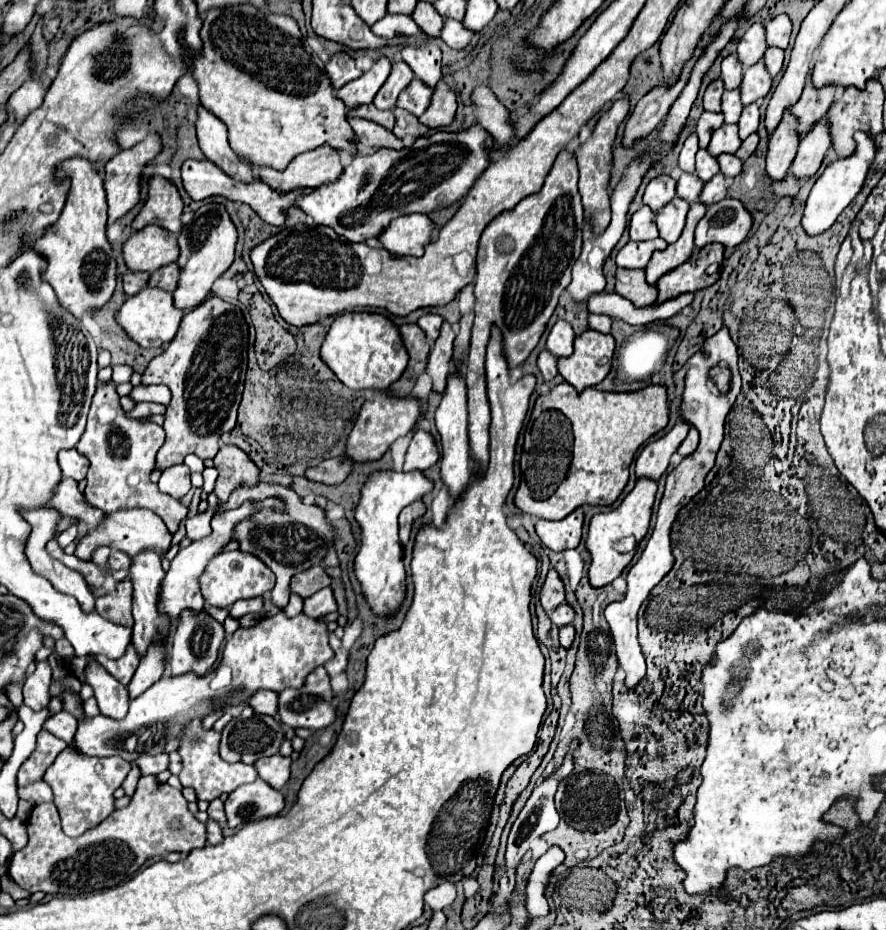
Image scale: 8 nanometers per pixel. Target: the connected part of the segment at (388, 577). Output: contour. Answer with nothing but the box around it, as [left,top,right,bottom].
[354,469,434,615]

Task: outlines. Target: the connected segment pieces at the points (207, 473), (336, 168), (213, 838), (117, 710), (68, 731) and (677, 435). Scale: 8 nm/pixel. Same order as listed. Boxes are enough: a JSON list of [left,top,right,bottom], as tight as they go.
[[202,467,218,494],[260,145,344,191],[206,821,224,845],[84,655,130,719],[44,711,78,743],[636,421,692,481]]

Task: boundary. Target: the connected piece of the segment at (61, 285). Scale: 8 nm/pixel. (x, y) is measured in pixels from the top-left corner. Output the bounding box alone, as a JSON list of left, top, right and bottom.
[34,157,116,319]

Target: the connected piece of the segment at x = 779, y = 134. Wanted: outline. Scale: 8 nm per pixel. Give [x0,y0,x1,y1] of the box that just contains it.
[766,109,800,181]

